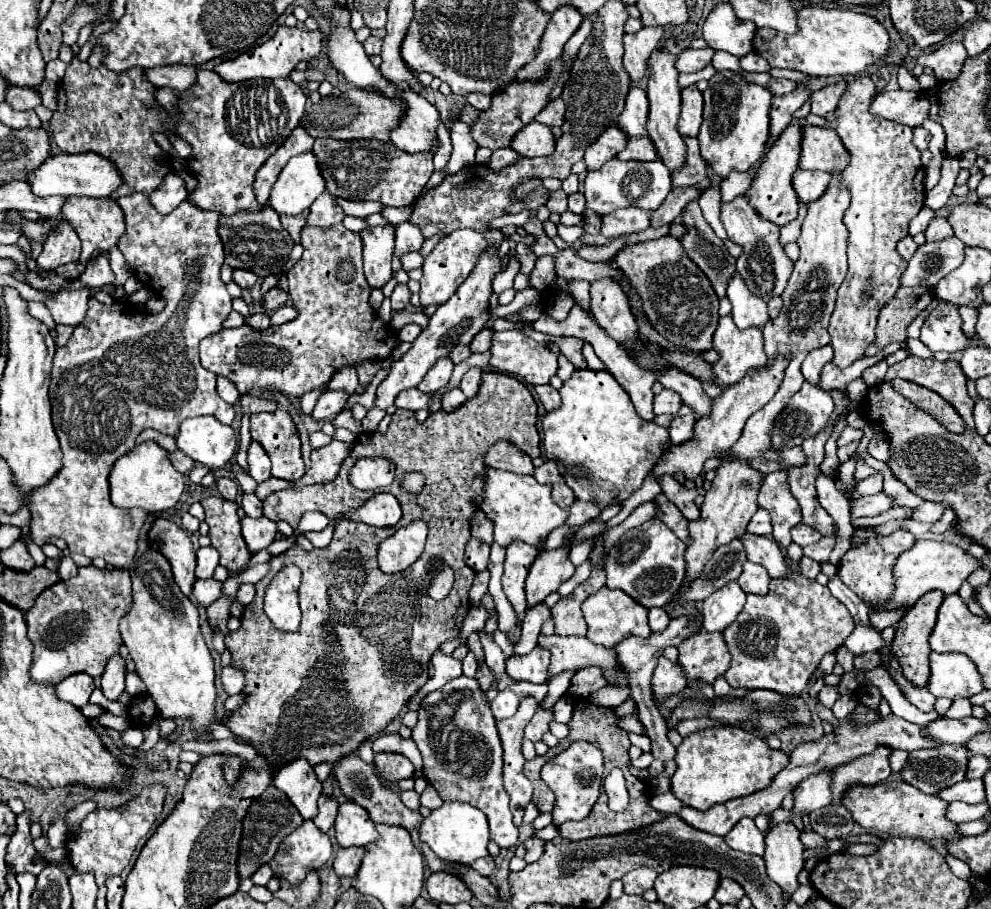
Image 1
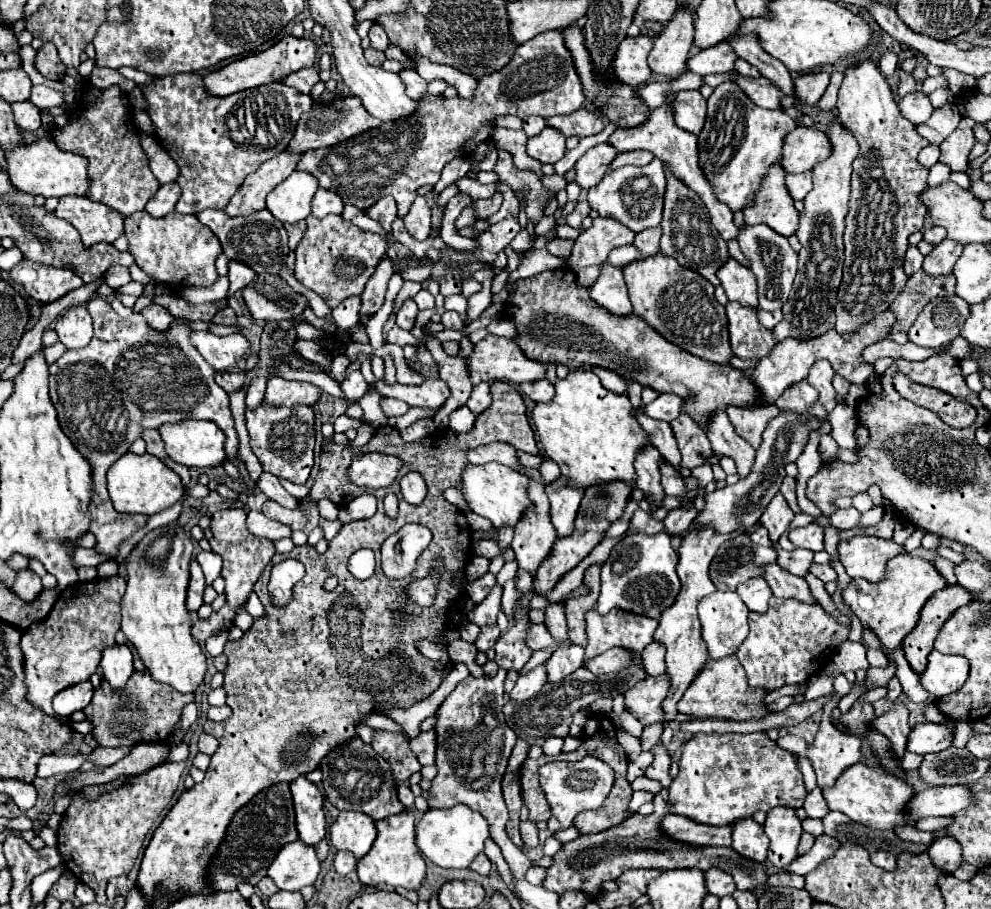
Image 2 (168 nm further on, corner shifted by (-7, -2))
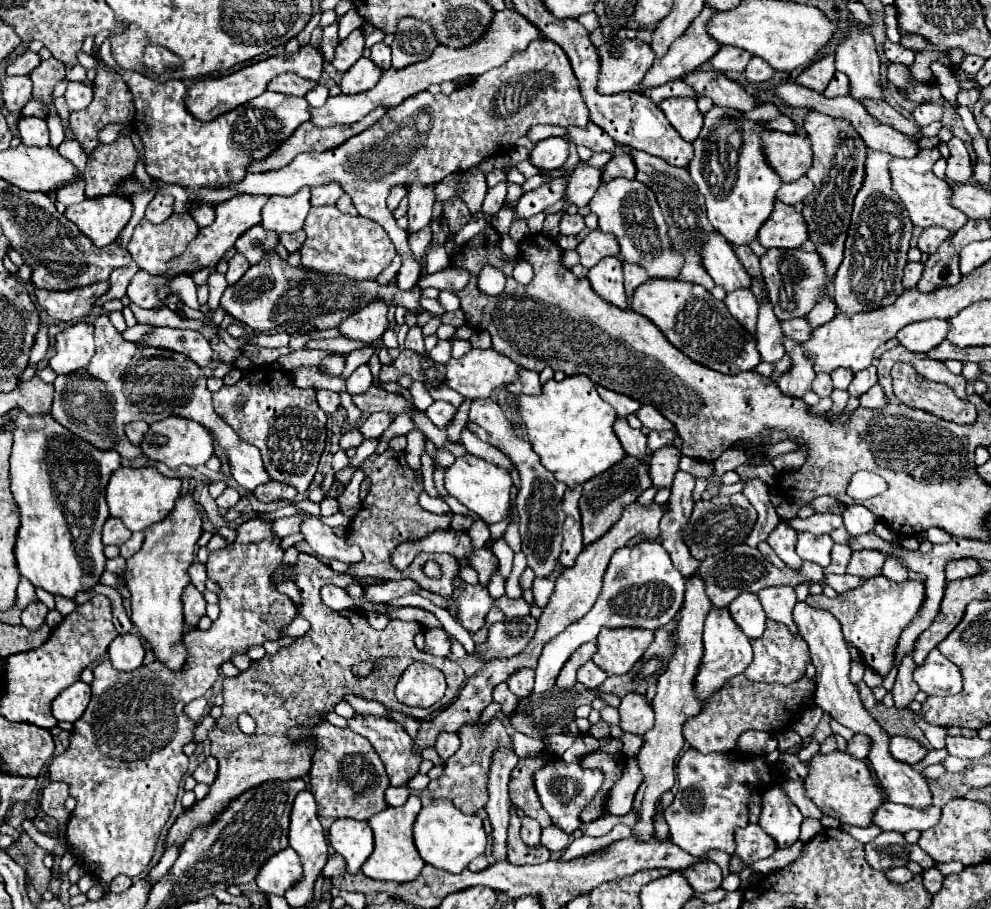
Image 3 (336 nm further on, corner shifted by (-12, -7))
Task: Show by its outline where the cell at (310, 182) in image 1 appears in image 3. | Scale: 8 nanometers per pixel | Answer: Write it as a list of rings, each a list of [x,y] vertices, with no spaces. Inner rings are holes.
[[[303,186],[293,196],[271,196],[265,208],[261,210],[261,216],[263,216],[261,226],[277,234],[283,234],[283,232],[293,234],[301,230],[311,208],[309,198],[311,198],[309,186]]]

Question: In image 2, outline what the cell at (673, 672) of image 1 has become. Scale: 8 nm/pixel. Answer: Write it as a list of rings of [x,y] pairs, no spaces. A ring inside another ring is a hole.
[[[646,677],[624,693],[626,711],[632,713],[642,725],[662,721],[660,703],[666,697],[666,677]]]

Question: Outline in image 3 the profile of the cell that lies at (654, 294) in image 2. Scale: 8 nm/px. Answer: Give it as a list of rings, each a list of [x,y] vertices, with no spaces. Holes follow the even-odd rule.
[[[649,278],[631,294],[629,304],[631,310],[649,318],[675,348],[711,370],[739,374],[753,370],[761,362],[761,356],[755,348],[755,338],[745,332],[743,326],[729,314],[725,302],[715,300],[709,290],[697,284]]]

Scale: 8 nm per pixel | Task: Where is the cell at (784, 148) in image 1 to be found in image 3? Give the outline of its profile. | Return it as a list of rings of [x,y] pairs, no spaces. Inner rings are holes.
[[[775,200],[775,208],[767,218],[767,224],[759,228],[757,240],[765,248],[799,248],[807,240],[807,224],[801,212]]]

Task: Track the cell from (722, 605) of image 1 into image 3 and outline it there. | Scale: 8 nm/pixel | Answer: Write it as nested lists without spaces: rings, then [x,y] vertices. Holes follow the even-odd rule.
[[[715,606],[711,608],[711,612],[705,618],[703,646],[705,646],[705,654],[703,654],[703,660],[701,660],[699,674],[695,678],[695,686],[697,686],[697,694],[699,694],[701,702],[707,700],[717,688],[721,688],[731,676],[741,674],[753,660],[751,642],[745,636],[745,632],[739,630],[735,620],[731,620],[729,608],[715,608]]]

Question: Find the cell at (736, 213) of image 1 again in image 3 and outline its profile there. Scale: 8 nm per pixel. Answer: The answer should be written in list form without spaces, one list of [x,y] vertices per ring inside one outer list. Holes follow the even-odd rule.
[[[769,248],[761,256],[761,274],[767,286],[767,298],[773,304],[775,316],[779,320],[791,320],[805,316],[813,304],[821,298],[823,288],[833,288],[823,272],[823,262],[817,252],[801,252],[801,250],[783,250]]]

